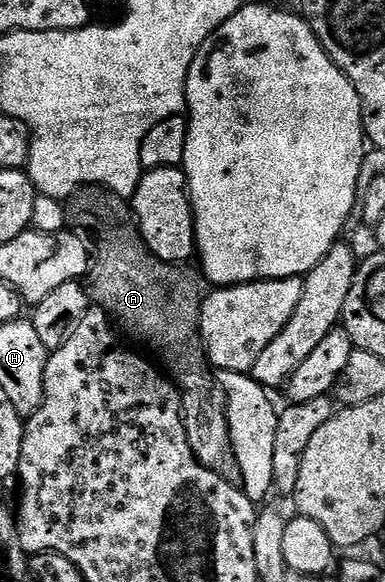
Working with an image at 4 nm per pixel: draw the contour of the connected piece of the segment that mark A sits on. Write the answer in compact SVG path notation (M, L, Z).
M77 188L66 201L66 218L68 228L82 237L94 257L86 277L89 301L160 355L159 363L180 390L184 425L194 458L210 474L218 474L230 486L242 489L242 470L230 442L224 389L216 383L200 333L201 281L196 281L187 267L162 262L154 255L142 238L129 201L108 188Z

